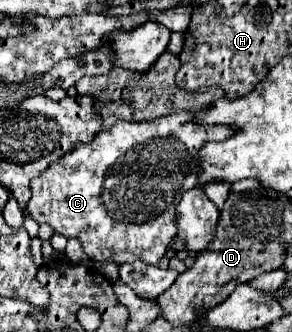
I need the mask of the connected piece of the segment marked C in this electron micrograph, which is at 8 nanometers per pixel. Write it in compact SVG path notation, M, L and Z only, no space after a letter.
M178 112L172 116L160 116L156 120L118 120L110 128L98 132L92 142L78 144L68 156L50 164L44 174L30 182L32 198L28 210L32 218L48 222L54 232L66 238L78 238L84 252L94 262L148 262L158 264L166 254L170 240L176 236L176 204L186 190L198 186L200 178L200 150L208 142L222 142L236 132L234 126L198 124L192 112Z

